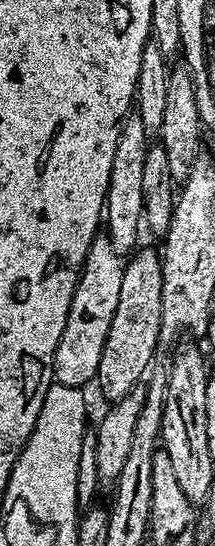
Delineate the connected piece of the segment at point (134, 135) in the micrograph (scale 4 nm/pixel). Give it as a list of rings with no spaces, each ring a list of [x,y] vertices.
[[[136,114],[126,116],[121,122],[119,142],[115,142],[115,159],[111,162],[111,178],[107,186],[103,213],[103,224],[111,238],[111,244],[122,254],[132,253],[138,247],[137,235],[143,232],[143,162],[151,145],[150,141],[145,139],[147,133],[143,126],[143,118]]]

